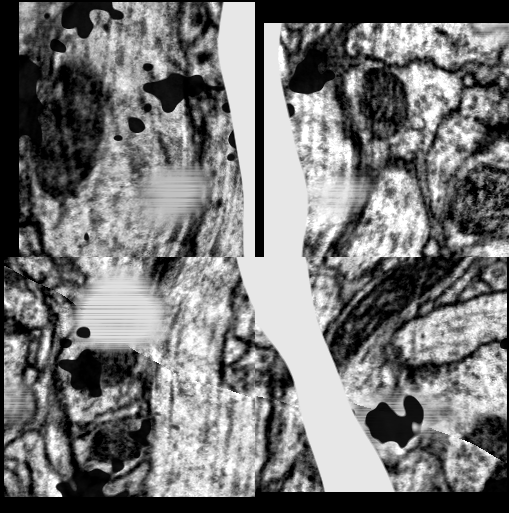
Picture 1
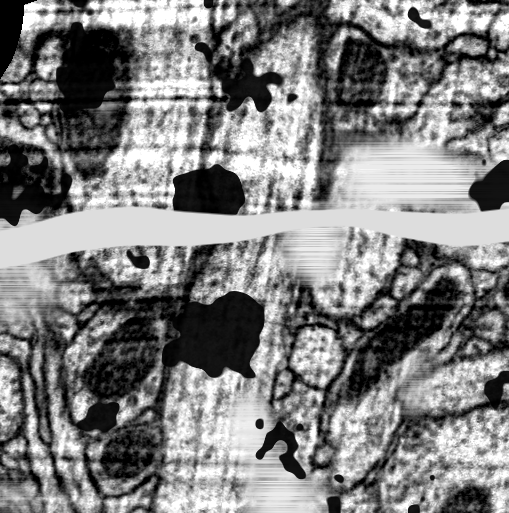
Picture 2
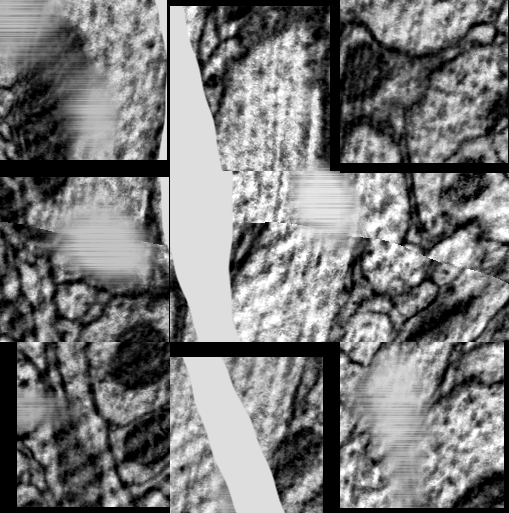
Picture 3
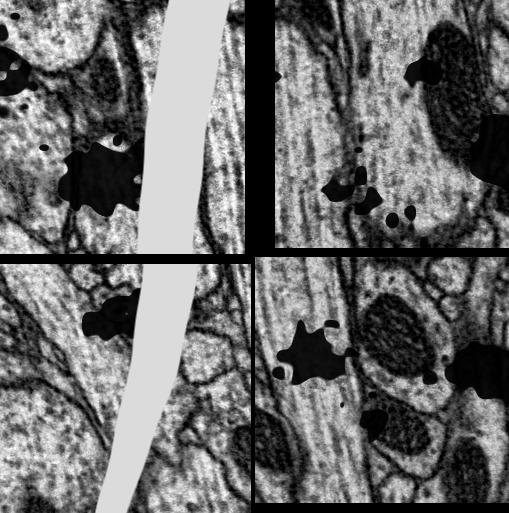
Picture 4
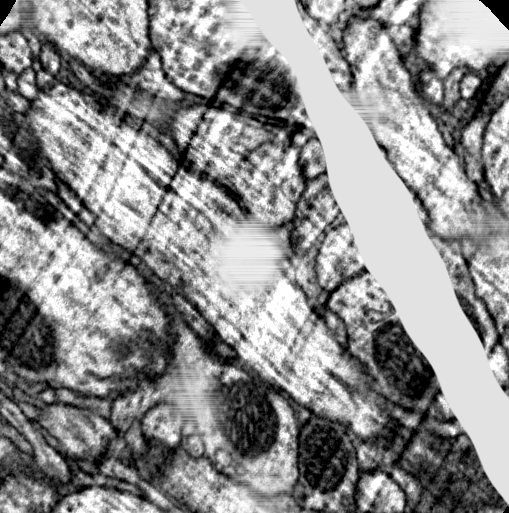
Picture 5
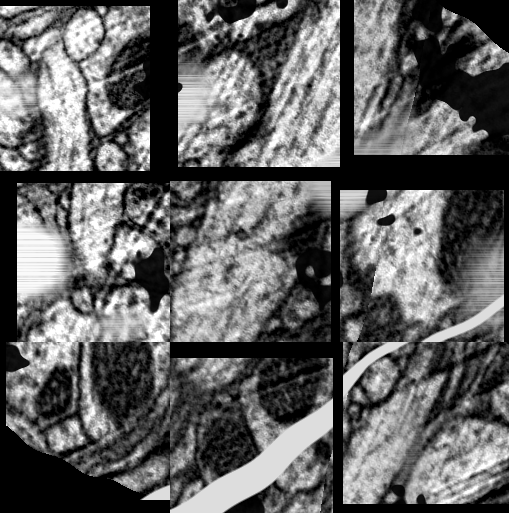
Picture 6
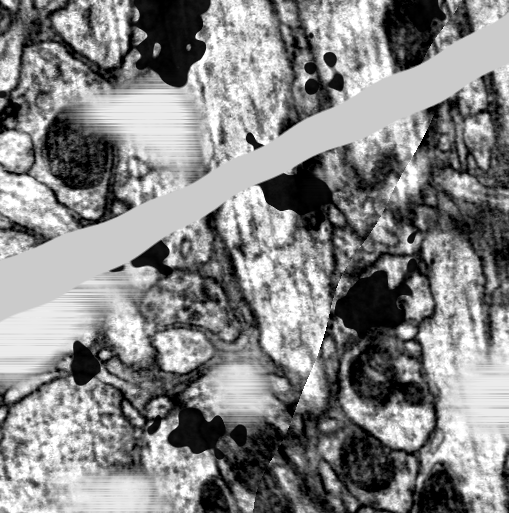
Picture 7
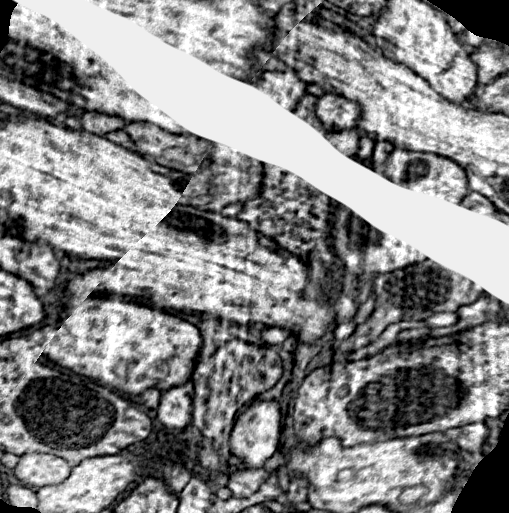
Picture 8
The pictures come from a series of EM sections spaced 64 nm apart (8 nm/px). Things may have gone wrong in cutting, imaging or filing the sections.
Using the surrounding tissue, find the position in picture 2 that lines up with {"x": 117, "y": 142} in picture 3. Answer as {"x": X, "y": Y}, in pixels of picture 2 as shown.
{"x": 165, "y": 127}

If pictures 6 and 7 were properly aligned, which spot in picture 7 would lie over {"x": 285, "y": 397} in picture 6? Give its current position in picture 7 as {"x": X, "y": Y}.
{"x": 379, "y": 385}

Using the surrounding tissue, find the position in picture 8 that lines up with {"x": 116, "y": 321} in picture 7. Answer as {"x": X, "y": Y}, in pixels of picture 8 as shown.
{"x": 198, "y": 465}

